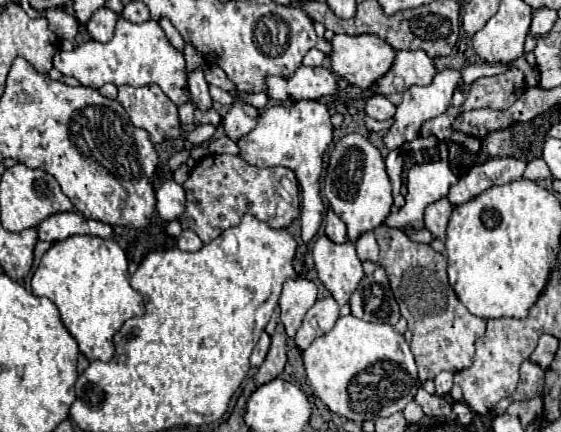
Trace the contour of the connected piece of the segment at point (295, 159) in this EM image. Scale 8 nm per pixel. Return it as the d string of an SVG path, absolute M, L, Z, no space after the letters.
M296 101L286 105L272 105L266 107L260 117L258 125L244 137L238 139L240 159L257 167L282 166L292 169L296 173L298 185L302 189L302 241L310 241L320 223L324 213L324 203L320 197L320 175L324 163L324 151L332 143L332 123L328 109L322 101Z

